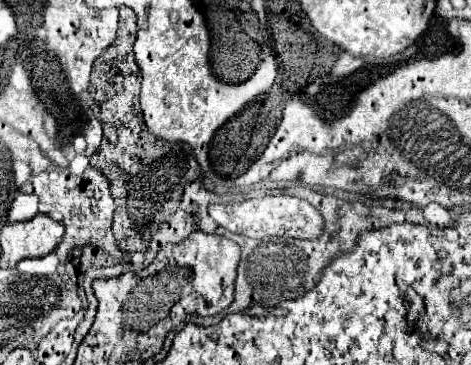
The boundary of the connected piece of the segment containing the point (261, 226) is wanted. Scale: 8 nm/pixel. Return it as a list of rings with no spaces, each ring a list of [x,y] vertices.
[[[267,196],[267,198],[237,202],[237,204],[213,204],[209,206],[209,214],[219,226],[249,238],[279,236],[279,238],[315,240],[317,236],[323,234],[323,216],[305,200],[295,196]]]

